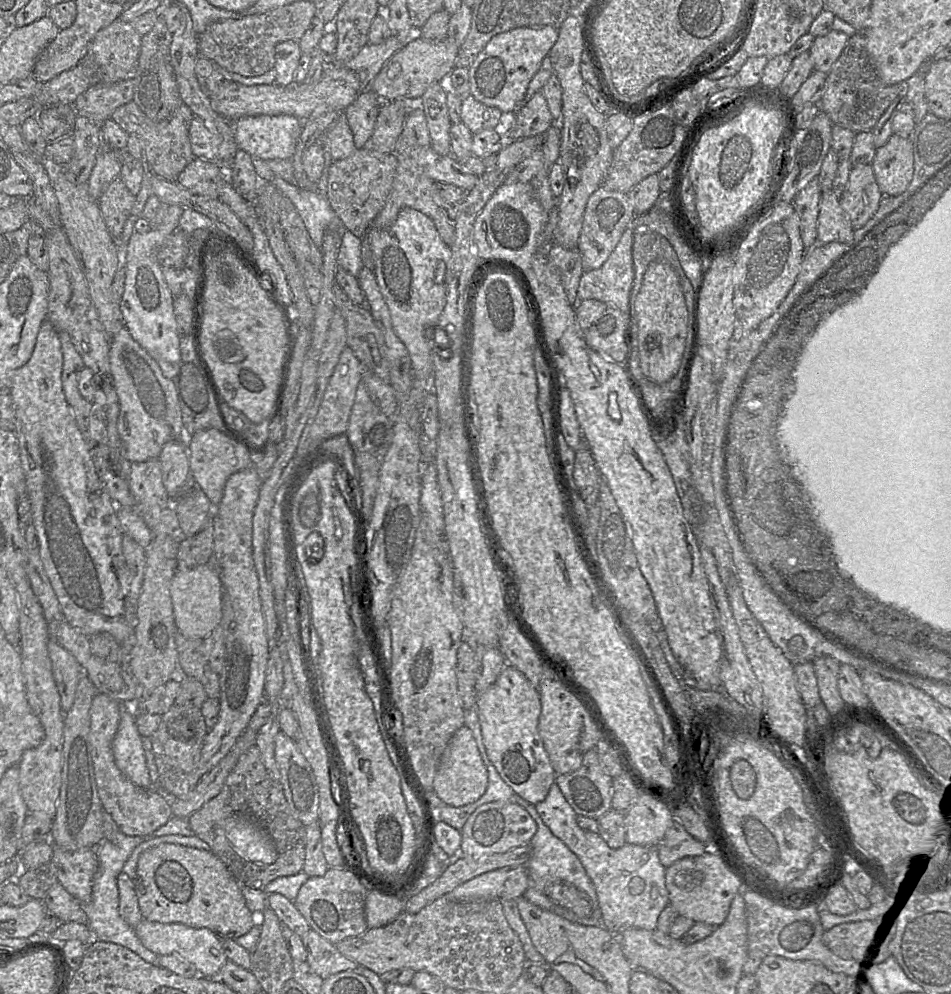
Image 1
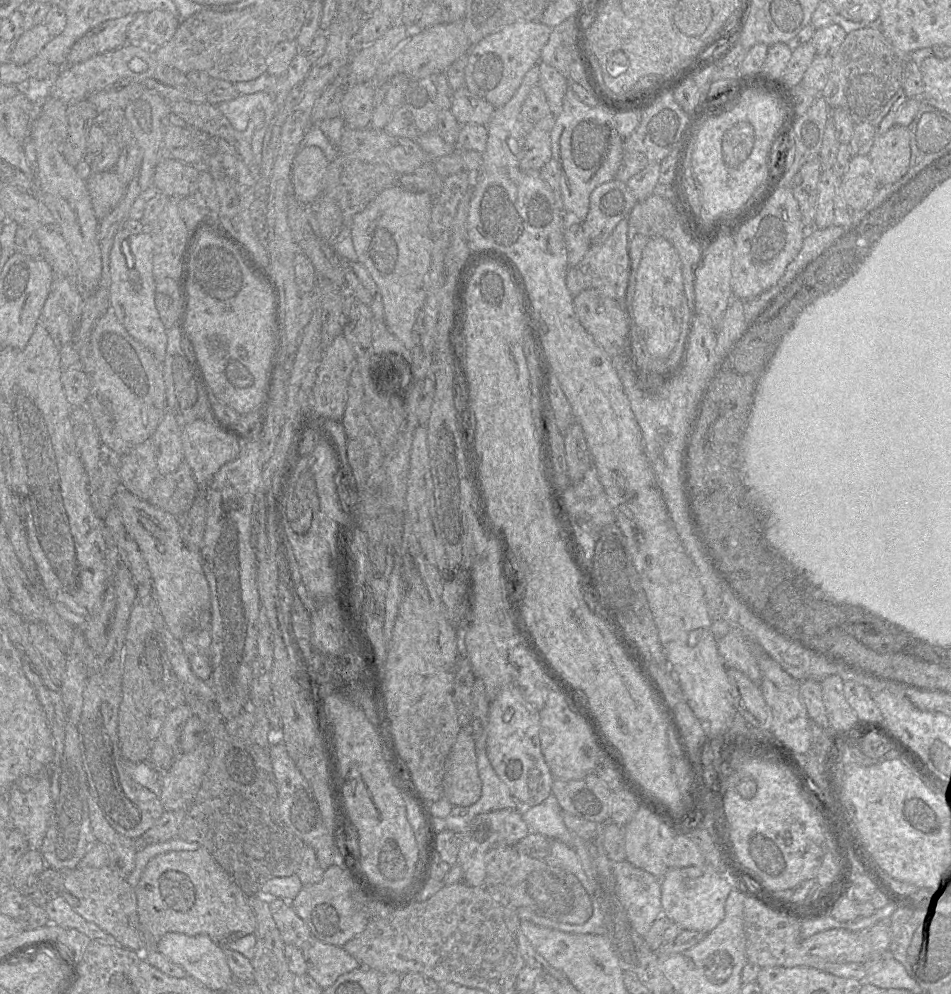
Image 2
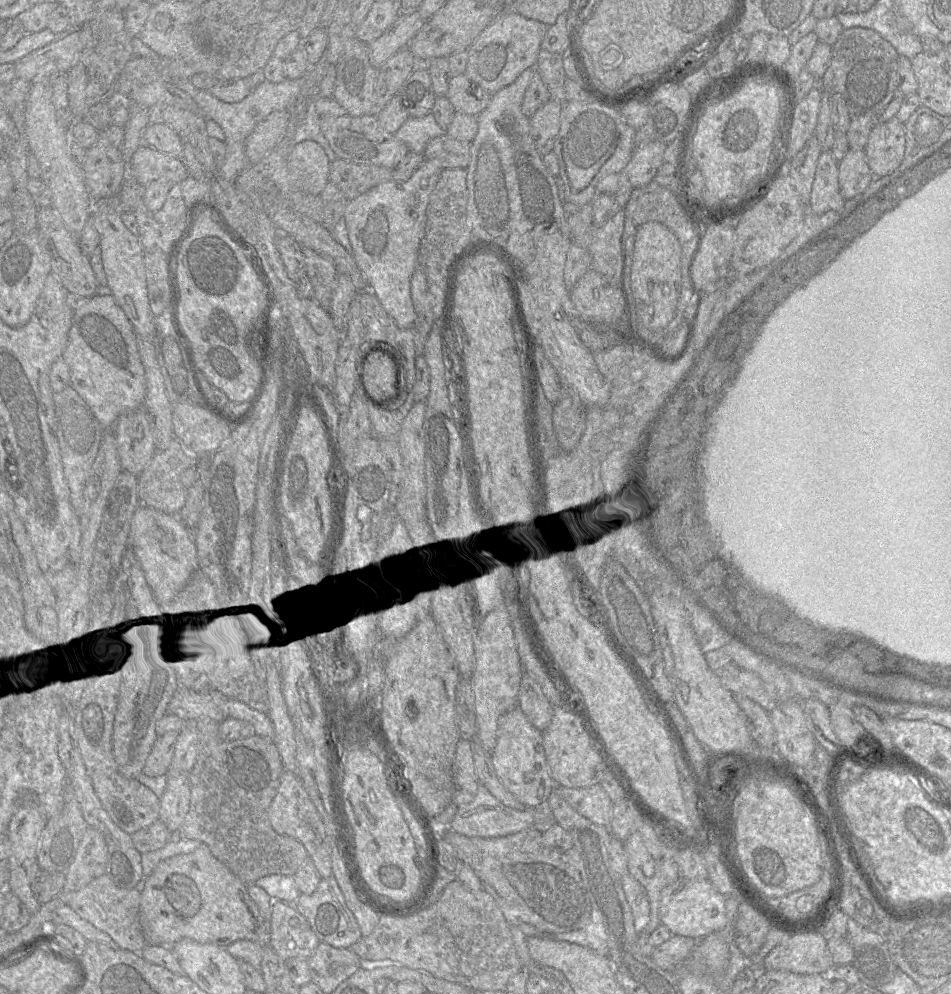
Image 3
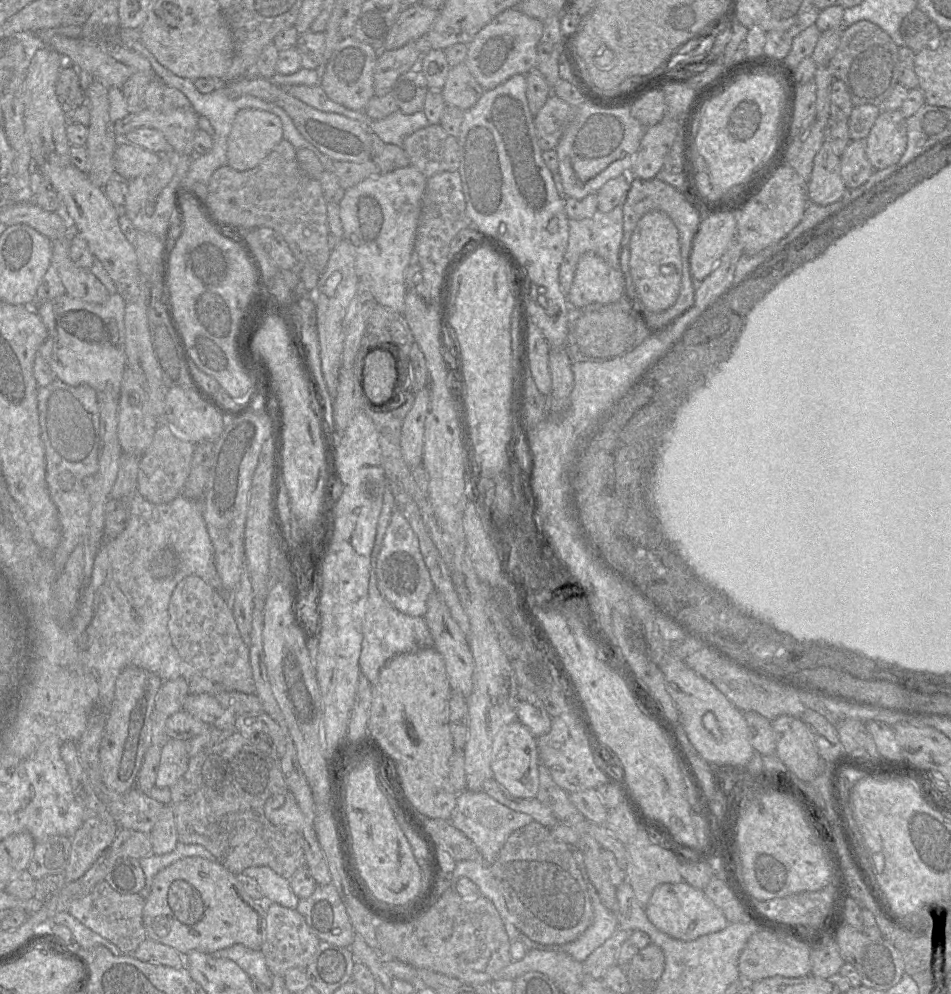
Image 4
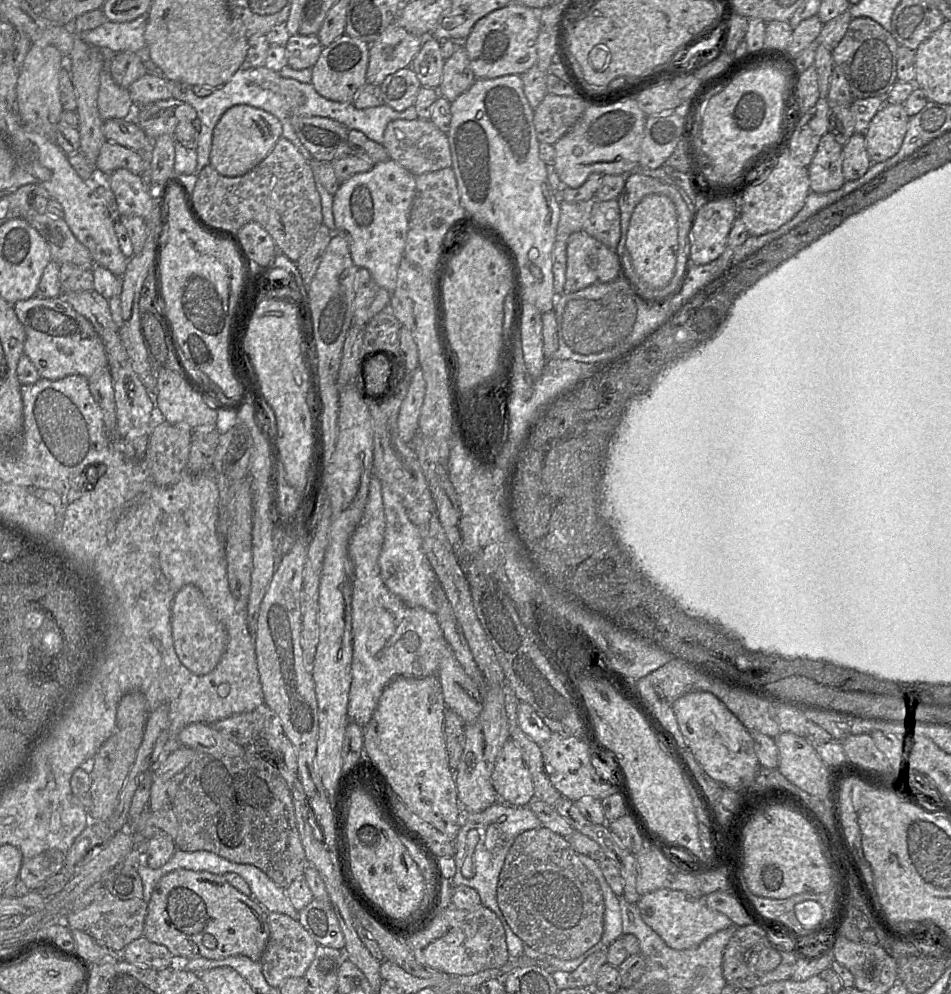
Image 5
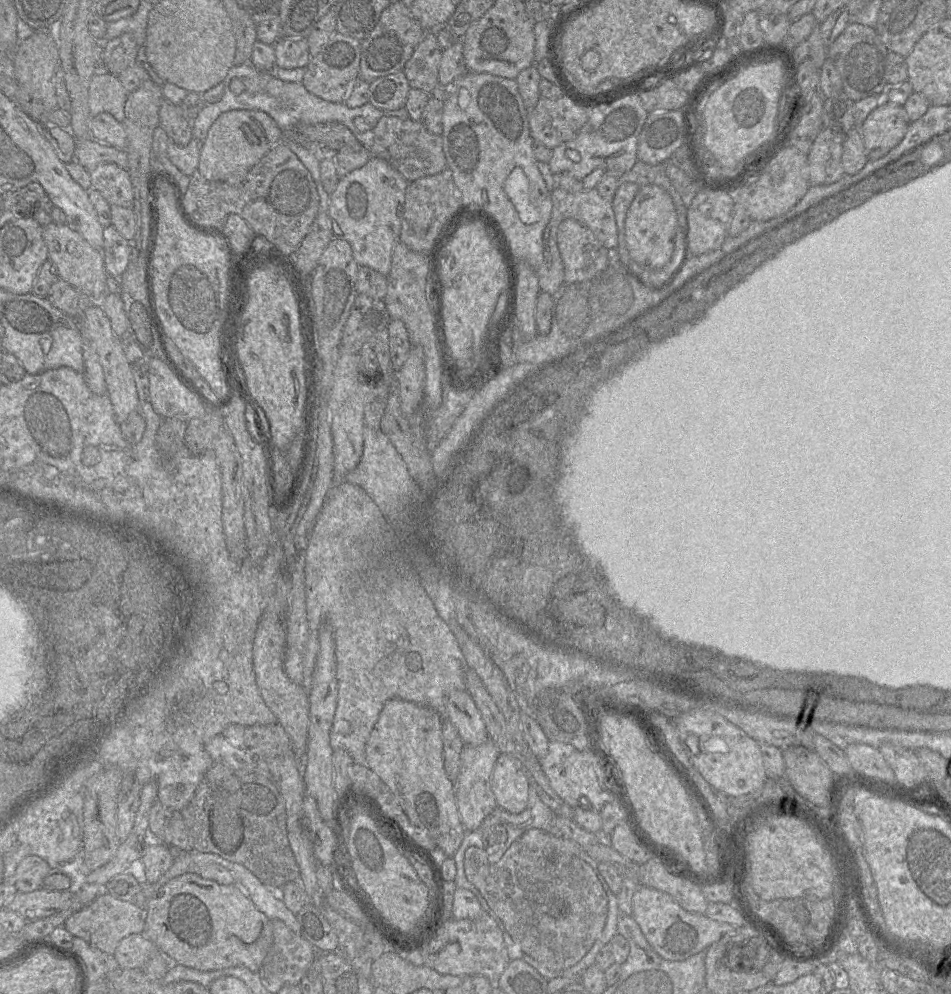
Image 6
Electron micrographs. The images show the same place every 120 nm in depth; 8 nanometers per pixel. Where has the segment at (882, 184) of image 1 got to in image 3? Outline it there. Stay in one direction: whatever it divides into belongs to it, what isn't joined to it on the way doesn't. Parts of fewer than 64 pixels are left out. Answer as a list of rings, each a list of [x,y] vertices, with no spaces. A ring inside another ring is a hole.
[[[896,117],[875,123],[864,152],[874,177],[891,174],[902,162],[905,152],[904,124]]]

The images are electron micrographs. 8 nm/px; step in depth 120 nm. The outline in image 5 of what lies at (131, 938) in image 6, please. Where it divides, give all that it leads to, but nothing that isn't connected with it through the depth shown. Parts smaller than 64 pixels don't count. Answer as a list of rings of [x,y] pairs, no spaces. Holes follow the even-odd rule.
[[[144,936],[129,943],[121,956],[132,964],[156,969],[170,967],[173,962],[173,955],[166,946],[151,942]]]

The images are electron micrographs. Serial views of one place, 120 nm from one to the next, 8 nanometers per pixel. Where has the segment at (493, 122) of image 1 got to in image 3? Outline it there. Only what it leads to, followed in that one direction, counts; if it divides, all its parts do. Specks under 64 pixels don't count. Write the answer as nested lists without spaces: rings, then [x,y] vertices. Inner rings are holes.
[[[465,74],[451,77],[446,98],[457,112],[477,116],[488,105],[489,94],[483,89],[472,89],[472,83]]]

